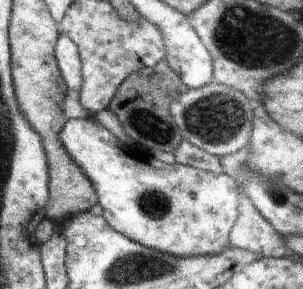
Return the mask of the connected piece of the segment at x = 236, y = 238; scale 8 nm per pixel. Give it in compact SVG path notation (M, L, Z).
M241 190L240 193L239 216L230 230L230 246L267 258L286 257L285 240L281 240L282 236L255 210L245 193Z

